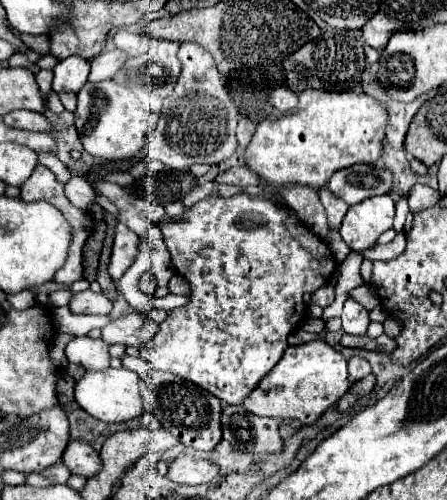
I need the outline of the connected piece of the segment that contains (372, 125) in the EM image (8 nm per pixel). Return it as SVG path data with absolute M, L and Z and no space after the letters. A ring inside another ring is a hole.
M306 89L300 93L300 103L294 113L258 123L254 139L244 151L244 163L266 183L300 183L322 189L338 169L358 163L374 163L382 155L386 121L386 109L364 93L326 93Z

